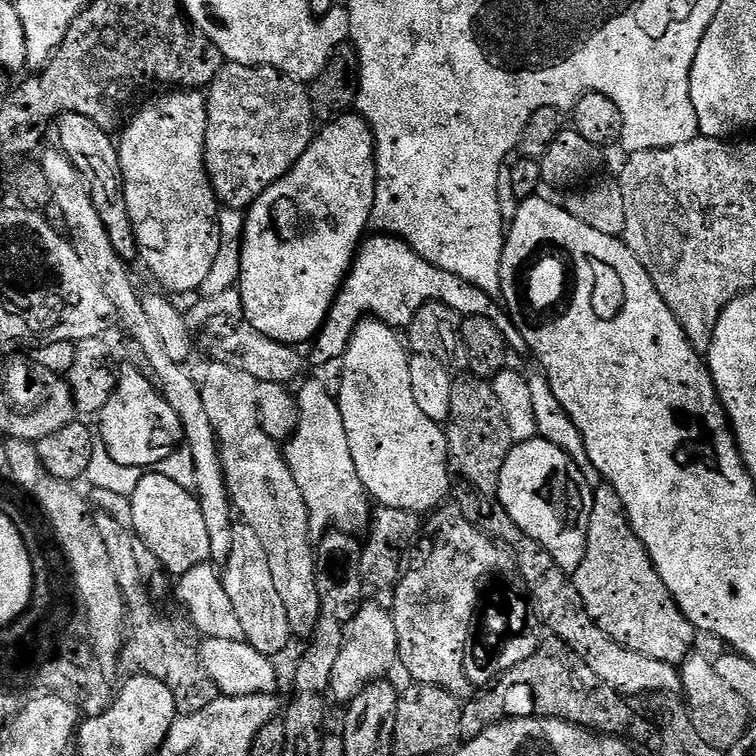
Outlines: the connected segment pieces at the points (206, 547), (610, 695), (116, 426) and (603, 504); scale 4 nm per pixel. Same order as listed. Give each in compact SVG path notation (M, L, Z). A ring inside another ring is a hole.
M146 472L129 497L133 522L131 529L137 541L158 560L162 567L172 573L173 577L178 578L187 570L205 564L211 559L210 536L206 530L206 522L203 521L200 501L189 489L179 486L177 482L172 481L172 478L166 478L157 472Z
M555 638L541 639L530 658L504 672L479 694L473 695L462 707L461 741L477 740L495 724L503 724L506 717L565 720L593 734L627 738L636 746L650 743L652 732L654 736L654 726L647 716L637 709L636 713L628 705L631 703L606 686L606 682L602 682L602 678L598 678L598 674L594 674L594 670L566 646L566 642Z
M129 366L119 369L116 389L110 402L106 402L106 406L98 414L99 420L98 439L105 443L110 458L120 466L155 469L182 444L184 431L178 422L178 414L170 410L156 386Z
M603 482L590 496L586 558L574 574L574 583L589 618L629 652L679 666L697 647L696 628L666 590L646 546L634 534L622 498Z

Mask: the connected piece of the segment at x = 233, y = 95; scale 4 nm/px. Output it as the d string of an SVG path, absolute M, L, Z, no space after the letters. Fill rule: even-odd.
M229 62L208 85L206 99L208 125L204 169L208 171L208 181L212 183L216 199L223 207L247 210L274 181L282 179L311 146L314 135L312 99L303 83L284 76L278 69Z

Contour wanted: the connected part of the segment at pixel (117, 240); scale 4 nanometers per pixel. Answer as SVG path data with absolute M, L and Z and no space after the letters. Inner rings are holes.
M65 112L59 117L60 141L58 147L71 160L73 166L84 177L88 191L92 193L92 201L98 210L98 218L102 218L102 226L106 226L106 234L110 234L110 242L114 242L114 250L125 262L135 261L138 256L136 239L132 223L126 210L124 185L120 178L120 154L118 144L109 133L103 132L90 118L82 118L82 114Z

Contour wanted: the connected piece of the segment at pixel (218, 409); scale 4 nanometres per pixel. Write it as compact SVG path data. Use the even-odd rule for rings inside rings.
M212 360L205 366L204 373L199 373L198 383L202 403L206 405L206 414L210 418L210 426L214 426L216 438L220 441L224 481L235 515L248 524L254 534L258 534L258 542L262 542L262 550L266 550L266 562L270 562L270 578L274 578L278 598L282 598L282 606L286 606L286 618L292 627L293 637L311 637L316 631L316 623L320 617L320 599L316 585L314 544L313 541L308 541L308 507L302 498L302 490L298 490L298 482L294 482L294 474L290 474L290 466L284 461L281 445L274 438L270 438L266 430L262 430L256 393L258 382L243 370L226 366L221 360Z

